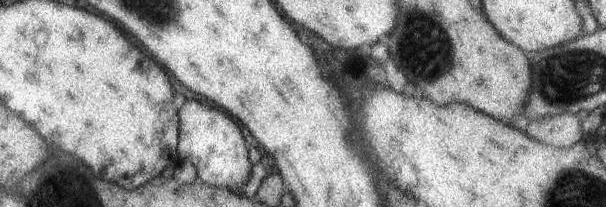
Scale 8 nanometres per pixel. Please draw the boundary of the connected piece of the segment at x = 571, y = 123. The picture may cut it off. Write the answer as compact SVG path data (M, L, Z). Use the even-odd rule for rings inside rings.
M569 113L530 120L524 133L541 143L559 148L571 147L585 137L577 115L569 115Z

